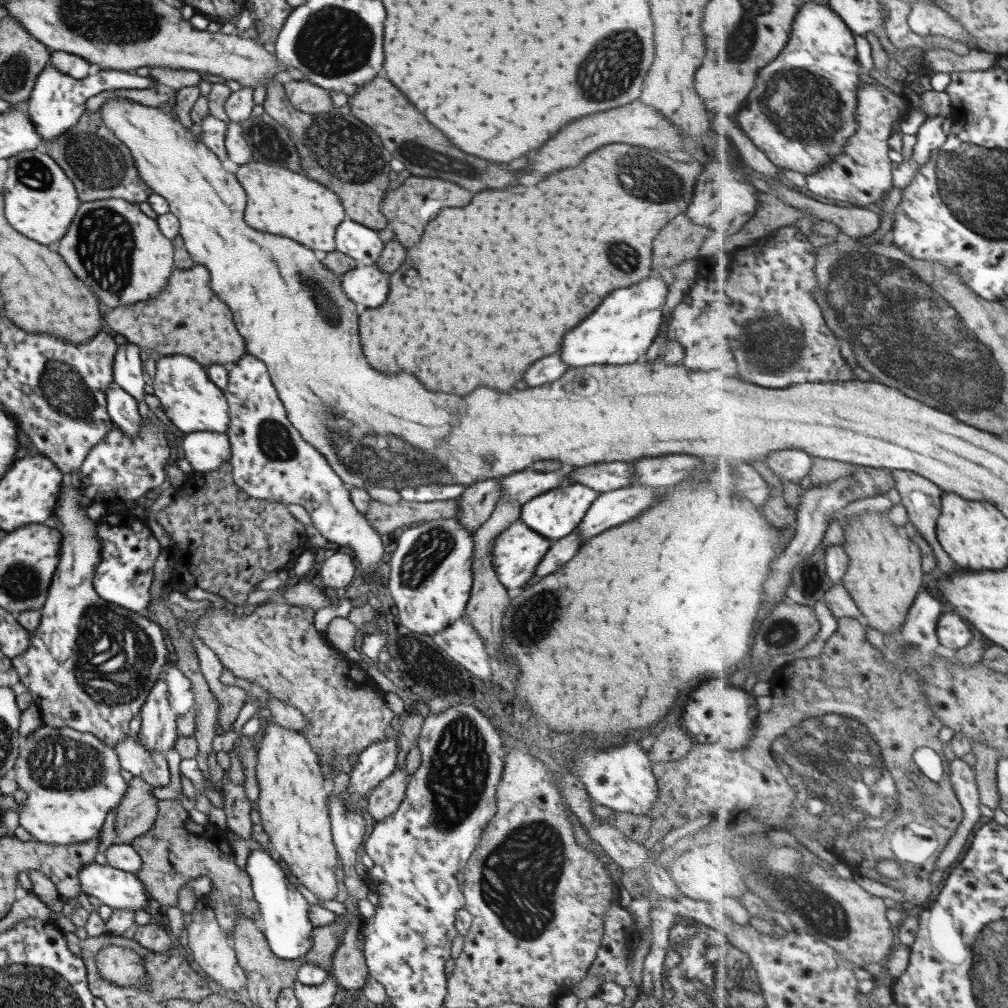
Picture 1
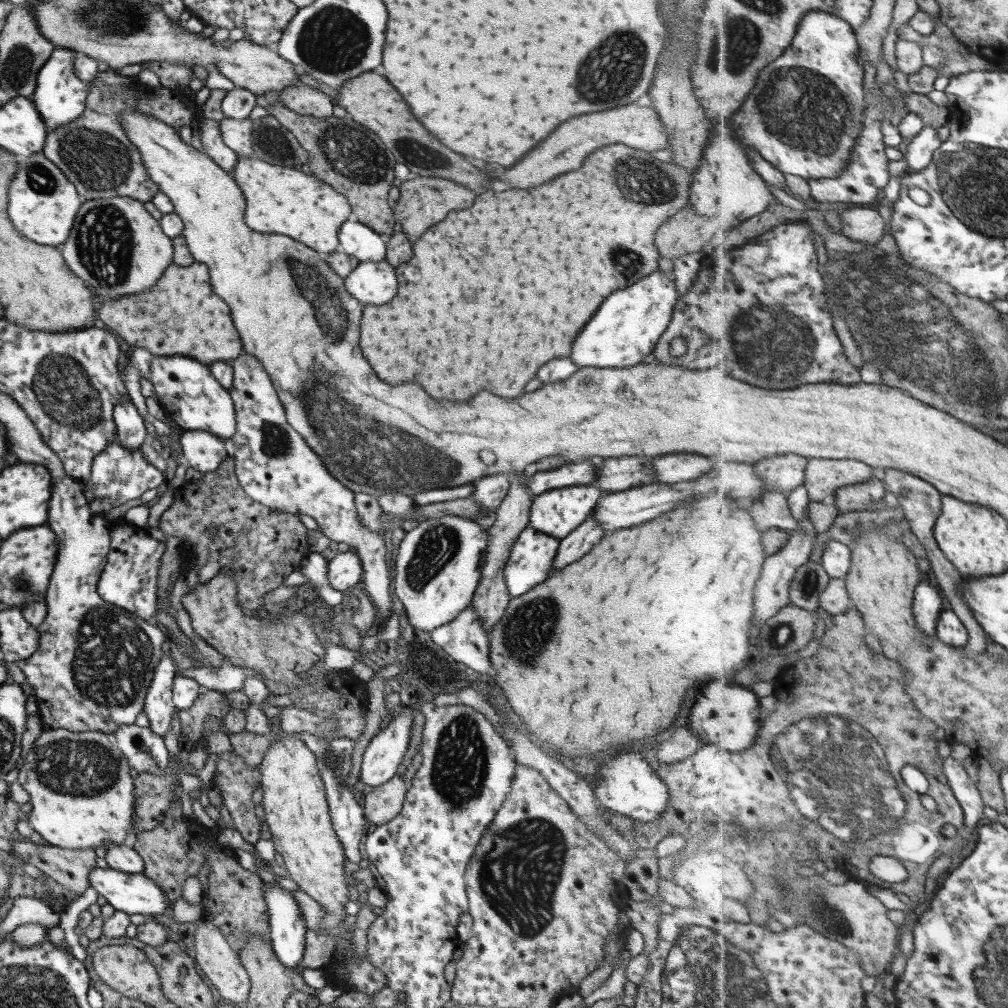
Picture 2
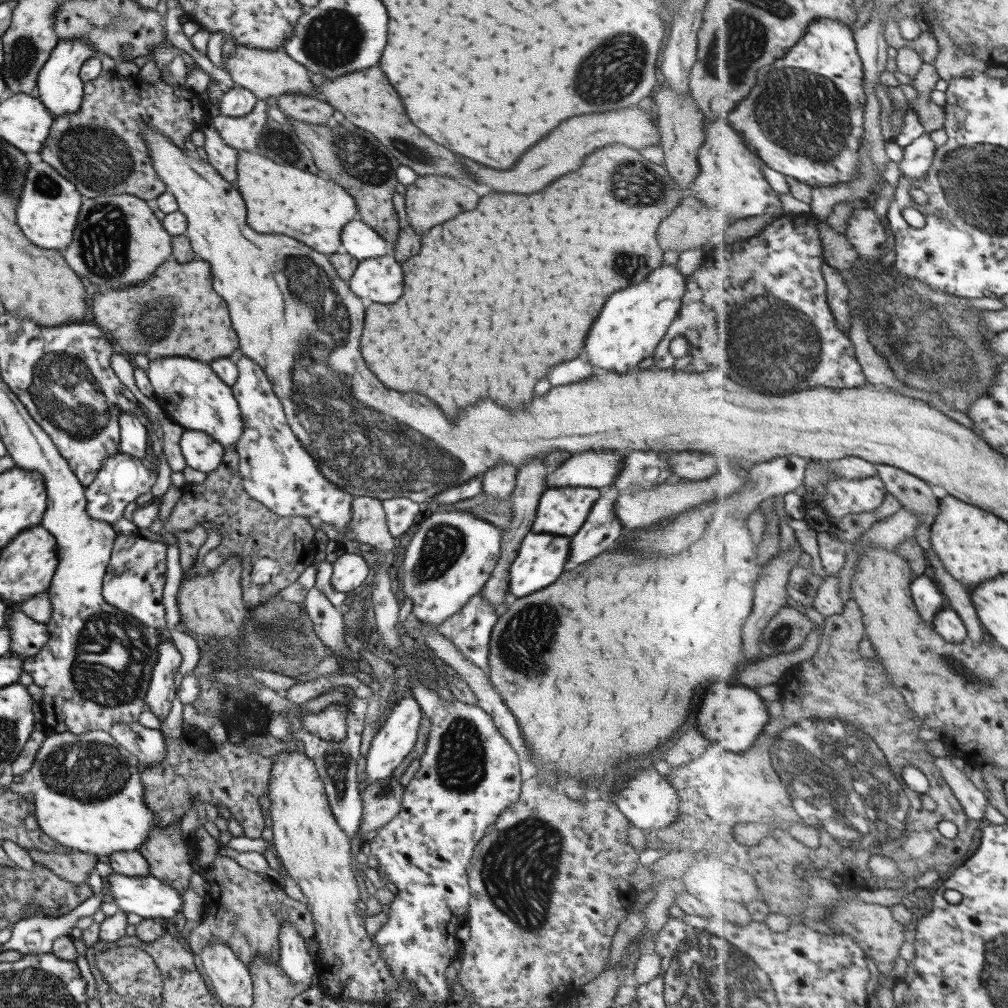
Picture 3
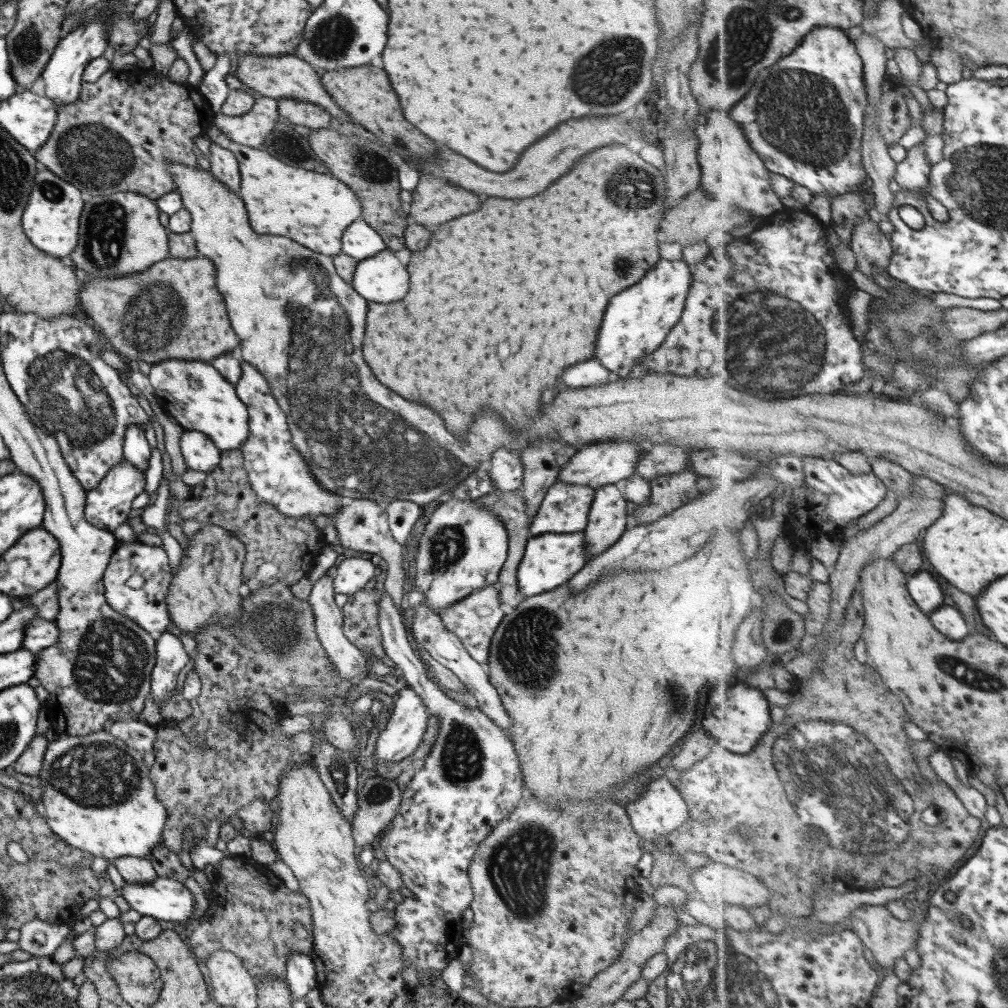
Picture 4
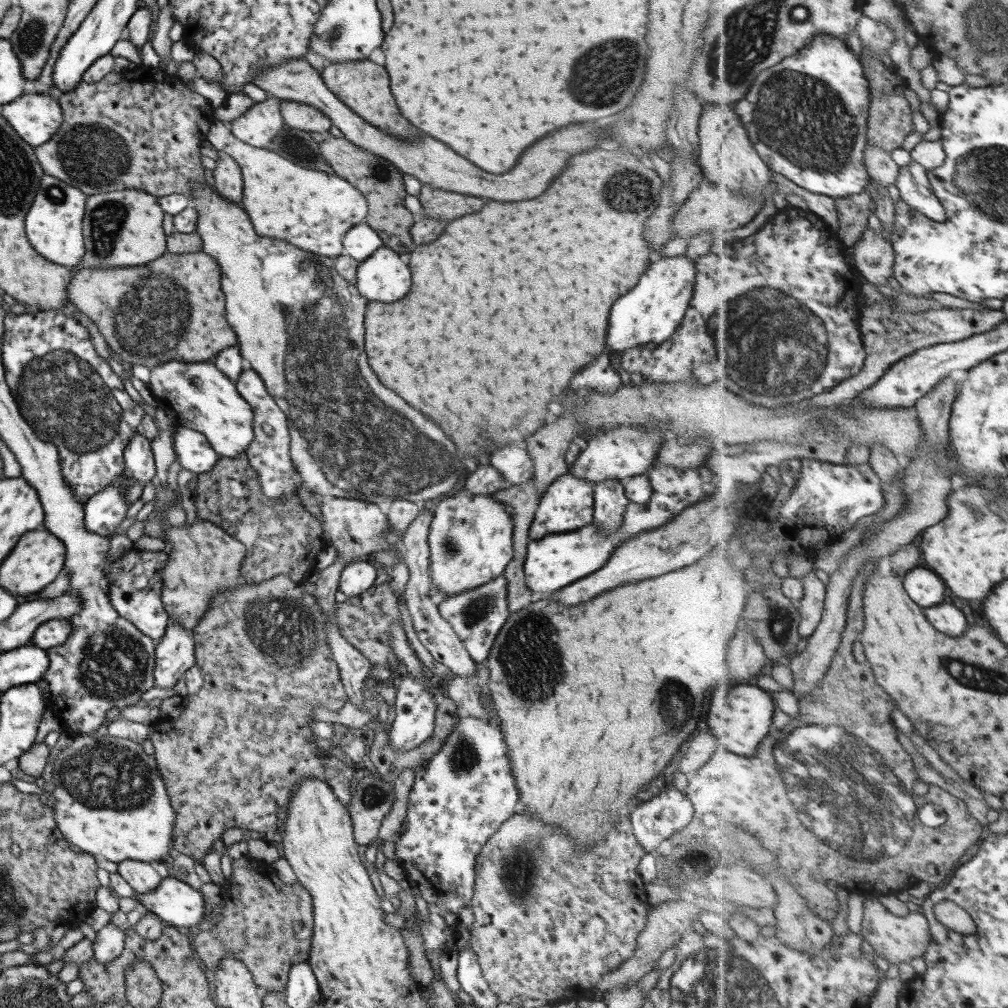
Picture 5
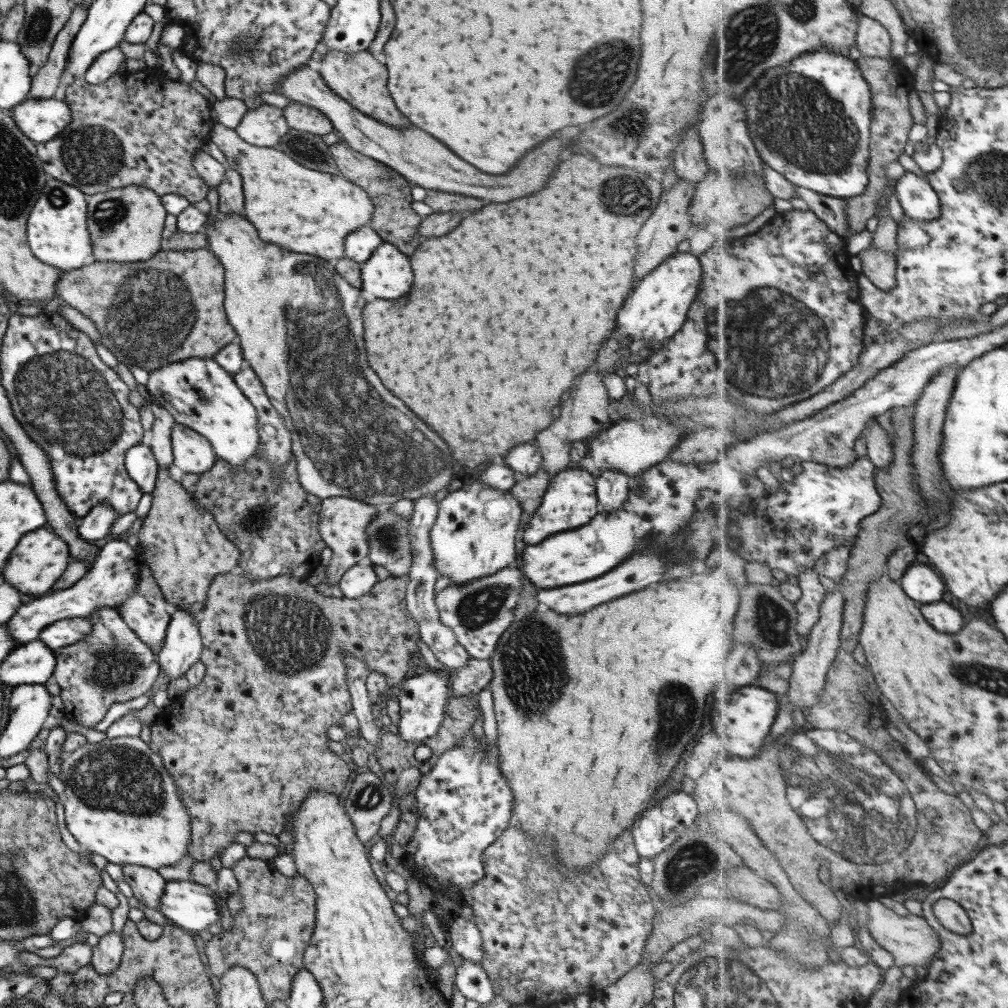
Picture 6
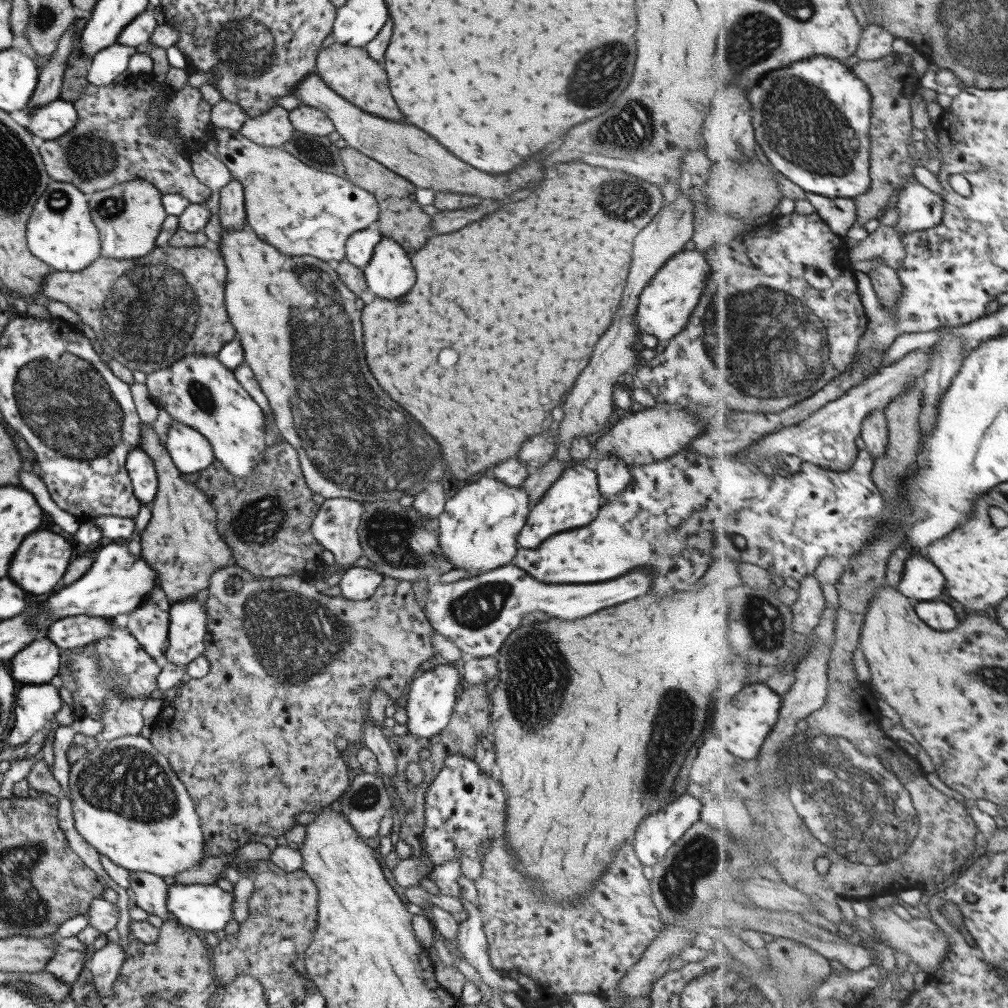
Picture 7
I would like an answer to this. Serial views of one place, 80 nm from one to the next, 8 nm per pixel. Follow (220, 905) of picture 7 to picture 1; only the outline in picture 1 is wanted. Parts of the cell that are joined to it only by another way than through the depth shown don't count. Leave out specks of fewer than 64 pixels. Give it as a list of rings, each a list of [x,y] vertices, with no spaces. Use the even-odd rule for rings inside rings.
[[[92,862],[82,866],[79,879],[84,895],[97,898],[113,910],[137,912],[150,905],[150,893],[134,873]]]

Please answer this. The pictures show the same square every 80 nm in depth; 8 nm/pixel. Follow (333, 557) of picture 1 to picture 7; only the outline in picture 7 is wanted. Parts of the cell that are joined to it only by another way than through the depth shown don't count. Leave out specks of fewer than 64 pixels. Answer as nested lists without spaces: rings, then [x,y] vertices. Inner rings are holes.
[[[350,567],[343,572],[338,585],[344,598],[361,601],[374,594],[383,578],[384,575],[374,568]]]

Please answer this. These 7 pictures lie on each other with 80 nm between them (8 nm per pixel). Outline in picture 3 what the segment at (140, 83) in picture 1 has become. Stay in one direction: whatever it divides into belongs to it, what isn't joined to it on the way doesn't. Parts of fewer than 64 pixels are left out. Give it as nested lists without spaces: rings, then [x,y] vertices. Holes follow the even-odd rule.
[[[82,38],[59,40],[57,46],[52,49],[50,58],[44,63],[37,80],[38,98],[45,104],[51,116],[58,118],[80,110],[84,94],[84,82],[80,79],[80,68],[82,68],[82,63],[96,56],[97,53],[95,48]]]

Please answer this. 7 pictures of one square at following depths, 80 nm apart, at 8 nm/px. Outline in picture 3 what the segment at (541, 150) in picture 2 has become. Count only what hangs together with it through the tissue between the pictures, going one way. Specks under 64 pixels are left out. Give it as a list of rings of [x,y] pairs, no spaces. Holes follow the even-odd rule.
[[[637,106],[618,109],[616,112],[604,112],[604,114],[586,114],[586,116],[576,116],[566,122],[562,122],[558,128],[554,128],[544,140],[540,140],[536,146],[532,146],[522,158],[520,158],[520,168],[518,164],[504,172],[504,170],[494,170],[480,166],[478,162],[462,158],[462,162],[470,168],[470,174],[474,174],[478,184],[490,184],[494,190],[502,192],[518,192],[518,194],[530,194],[538,192],[556,178],[578,170],[582,164],[584,156],[594,152],[596,148],[608,146],[608,144],[626,145],[627,147],[642,150],[648,146],[656,146],[661,142],[661,132],[656,121],[650,116],[648,111]]]

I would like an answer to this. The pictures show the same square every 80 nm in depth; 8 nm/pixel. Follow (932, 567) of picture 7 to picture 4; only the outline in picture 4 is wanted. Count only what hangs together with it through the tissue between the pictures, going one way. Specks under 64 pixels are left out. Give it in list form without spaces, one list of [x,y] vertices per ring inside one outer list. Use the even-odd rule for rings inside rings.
[[[920,572],[910,576],[909,589],[922,610],[929,616],[946,602],[942,584],[930,572]]]

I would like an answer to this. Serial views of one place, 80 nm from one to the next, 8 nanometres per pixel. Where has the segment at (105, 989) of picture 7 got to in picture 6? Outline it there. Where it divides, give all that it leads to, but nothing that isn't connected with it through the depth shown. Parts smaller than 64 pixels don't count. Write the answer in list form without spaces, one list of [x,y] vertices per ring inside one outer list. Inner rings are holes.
[[[113,931],[108,932],[100,938],[98,946],[94,946],[91,964],[97,974],[108,976],[120,966],[123,953],[124,944],[121,934],[116,934]]]

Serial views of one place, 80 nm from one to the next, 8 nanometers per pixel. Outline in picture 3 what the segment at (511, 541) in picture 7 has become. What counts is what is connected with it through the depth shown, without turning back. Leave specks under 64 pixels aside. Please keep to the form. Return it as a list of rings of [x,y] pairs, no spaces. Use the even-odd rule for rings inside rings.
[[[460,510],[424,515],[402,560],[402,592],[412,600],[411,615],[421,624],[439,626],[456,614],[490,578],[502,554],[500,527]]]

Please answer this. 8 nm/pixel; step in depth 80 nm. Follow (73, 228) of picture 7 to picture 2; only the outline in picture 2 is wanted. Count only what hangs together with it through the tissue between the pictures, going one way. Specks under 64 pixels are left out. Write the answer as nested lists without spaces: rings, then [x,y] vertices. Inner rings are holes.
[[[43,151],[33,152],[31,155],[17,155],[16,156],[17,169],[15,172],[15,177],[12,179],[12,182],[9,184],[9,214],[10,221],[14,225],[14,228],[21,232],[27,239],[37,242],[39,245],[44,246],[55,246],[57,248],[69,237],[70,230],[72,230],[72,224],[76,219],[76,216],[79,212],[79,209],[82,206],[83,199],[79,195],[79,192],[76,190],[76,187],[72,182],[70,182],[66,175],[52,162],[49,161],[45,156]]]

